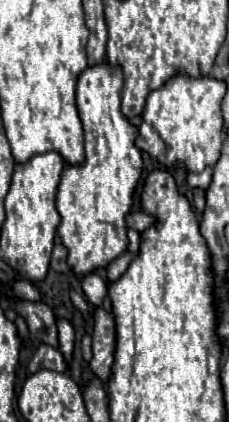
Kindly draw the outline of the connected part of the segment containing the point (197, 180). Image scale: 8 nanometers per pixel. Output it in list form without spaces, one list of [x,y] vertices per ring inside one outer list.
[[[206,167],[202,173],[192,173],[188,175],[188,189],[194,191],[194,189],[208,189],[212,183],[212,169]]]

